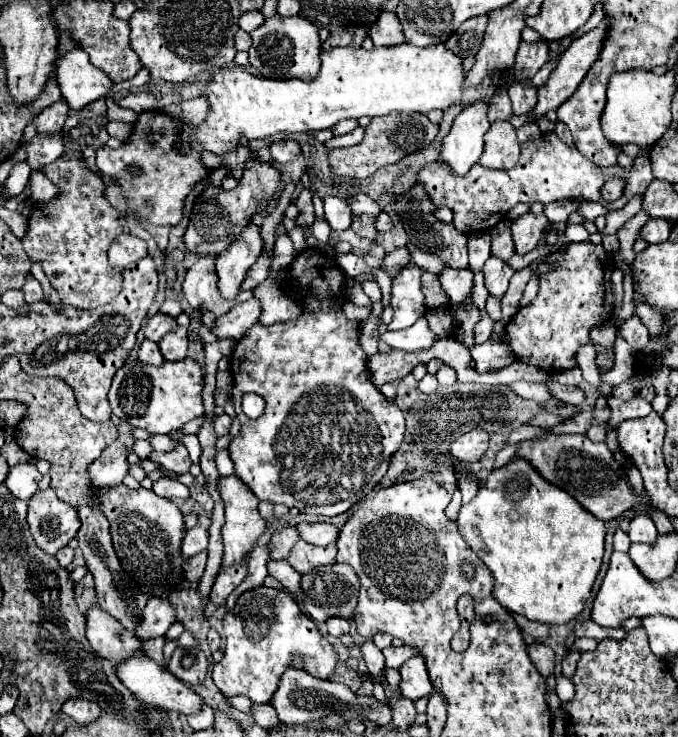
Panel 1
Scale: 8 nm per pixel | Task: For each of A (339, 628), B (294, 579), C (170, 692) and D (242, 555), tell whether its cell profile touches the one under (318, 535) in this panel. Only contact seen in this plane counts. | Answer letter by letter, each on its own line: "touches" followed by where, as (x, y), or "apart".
A: apart
B: apart
C: apart
D: apart

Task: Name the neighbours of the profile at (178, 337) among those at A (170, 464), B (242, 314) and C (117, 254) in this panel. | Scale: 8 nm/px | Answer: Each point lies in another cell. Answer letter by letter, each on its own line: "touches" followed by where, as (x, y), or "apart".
A: apart
B: apart
C: apart

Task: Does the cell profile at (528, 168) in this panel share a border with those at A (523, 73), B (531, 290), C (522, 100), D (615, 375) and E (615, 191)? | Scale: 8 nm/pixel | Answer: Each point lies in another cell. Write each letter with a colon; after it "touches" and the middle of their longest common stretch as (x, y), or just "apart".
A: apart
B: apart
C: apart
D: apart
E: touches (622, 191)

